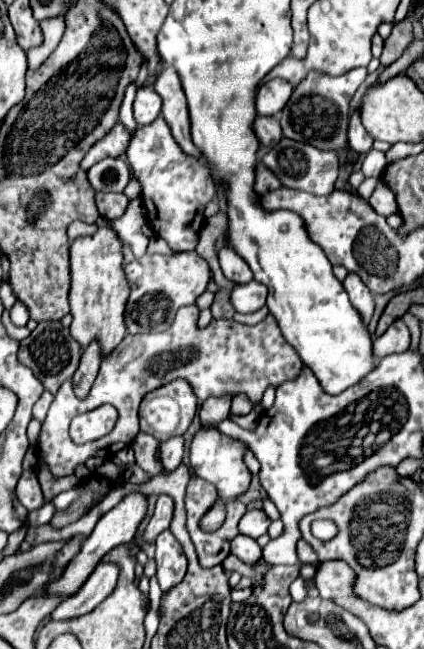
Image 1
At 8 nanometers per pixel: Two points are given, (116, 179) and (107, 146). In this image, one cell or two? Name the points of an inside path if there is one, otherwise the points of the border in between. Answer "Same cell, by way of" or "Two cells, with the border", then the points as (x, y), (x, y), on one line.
Two cells, with the border (86, 171), (90, 170), (96, 163), (98, 163), (98, 161), (103, 161), (107, 158), (124, 157)

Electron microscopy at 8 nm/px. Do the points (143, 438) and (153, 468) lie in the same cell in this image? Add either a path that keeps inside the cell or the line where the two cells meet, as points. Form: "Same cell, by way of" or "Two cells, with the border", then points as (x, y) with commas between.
Same cell, by way of (151, 446), (151, 466)

